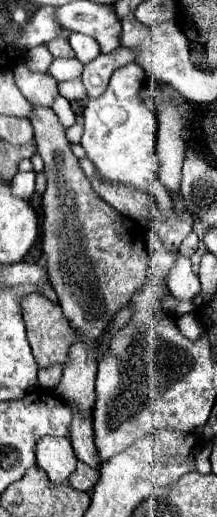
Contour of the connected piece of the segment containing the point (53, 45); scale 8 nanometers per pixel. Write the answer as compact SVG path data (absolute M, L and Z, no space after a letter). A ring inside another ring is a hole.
M59 36L57 40L51 40L47 46L49 46L49 52L51 52L55 58L75 58L75 52L71 50L69 40L63 38L63 36Z

